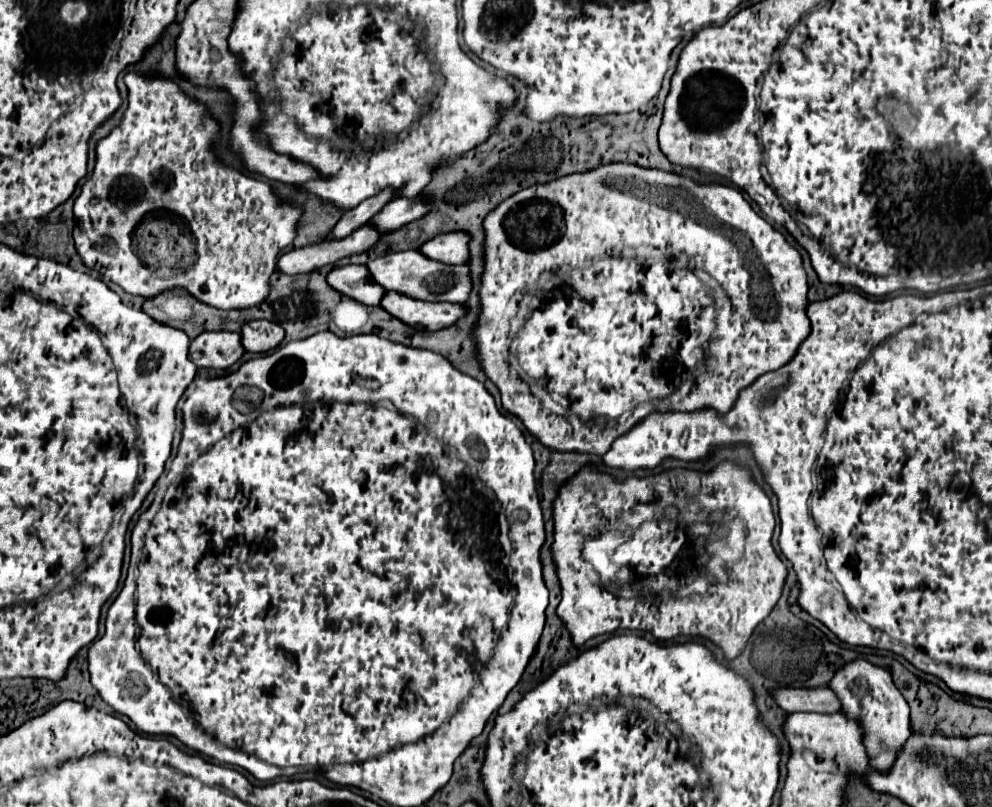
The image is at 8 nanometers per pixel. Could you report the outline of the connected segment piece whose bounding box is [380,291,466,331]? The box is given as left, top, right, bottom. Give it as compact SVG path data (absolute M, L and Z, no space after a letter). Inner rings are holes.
M388 291L380 303L390 315L400 317L404 323L416 329L438 331L454 325L466 315L466 305L462 303L428 303L412 299L398 291Z

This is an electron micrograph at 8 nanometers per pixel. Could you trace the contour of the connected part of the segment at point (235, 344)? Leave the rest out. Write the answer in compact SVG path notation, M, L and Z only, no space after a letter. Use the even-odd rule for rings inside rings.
M204 331L190 343L190 359L196 367L228 369L244 355L242 335L232 331Z

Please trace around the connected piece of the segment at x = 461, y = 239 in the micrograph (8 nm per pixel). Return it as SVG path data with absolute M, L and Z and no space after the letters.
M466 231L442 233L424 243L420 251L424 251L424 255L428 255L430 259L448 265L462 265L470 261L470 235Z

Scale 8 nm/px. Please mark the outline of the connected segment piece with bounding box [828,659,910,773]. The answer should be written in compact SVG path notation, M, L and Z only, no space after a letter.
M854 659L834 671L828 687L838 695L842 703L840 711L848 719L860 723L864 731L862 743L866 747L868 765L882 773L890 771L890 767L894 767L896 755L900 753L900 747L904 747L910 737L910 707L902 699L902 693L896 689L892 675L882 667L868 663L866 659Z

